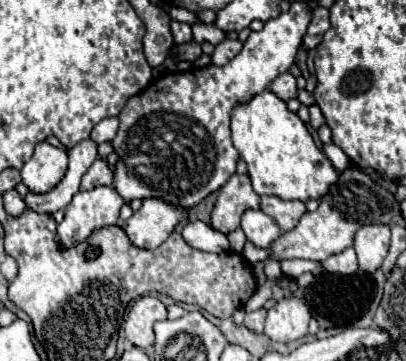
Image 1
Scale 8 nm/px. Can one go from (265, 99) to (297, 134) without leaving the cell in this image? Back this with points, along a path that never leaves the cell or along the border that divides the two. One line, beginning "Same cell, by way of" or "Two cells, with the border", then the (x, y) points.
Same cell, by way of (277, 118)

